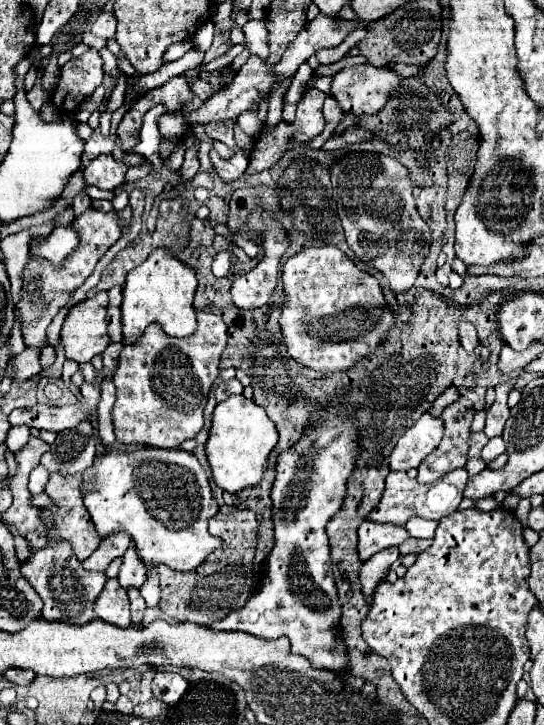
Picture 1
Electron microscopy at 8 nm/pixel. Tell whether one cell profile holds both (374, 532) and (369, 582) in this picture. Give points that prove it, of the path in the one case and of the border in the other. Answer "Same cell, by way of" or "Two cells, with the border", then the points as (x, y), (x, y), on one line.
Two cells, with the border (364, 562), (368, 561), (371, 557), (373, 557), (373, 555), (375, 555), (375, 553), (378, 553), (383, 549), (388, 549), (389, 547), (398, 547)

